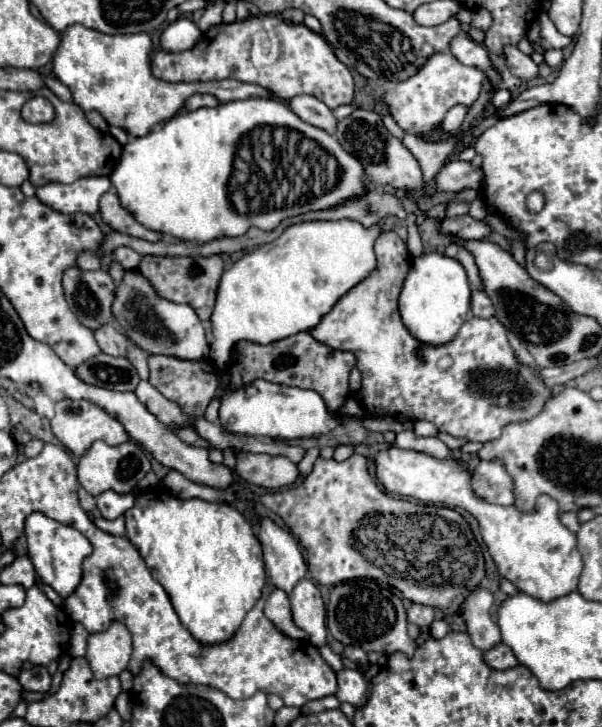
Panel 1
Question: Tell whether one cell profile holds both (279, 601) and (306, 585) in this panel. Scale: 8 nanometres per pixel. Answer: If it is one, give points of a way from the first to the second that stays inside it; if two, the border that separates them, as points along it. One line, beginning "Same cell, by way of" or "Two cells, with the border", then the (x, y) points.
Two cells, with the border (289, 594), (289, 600), (291, 601), (291, 612), (293, 614), (293, 622), (295, 622), (297, 628), (301, 629), (303, 635)

